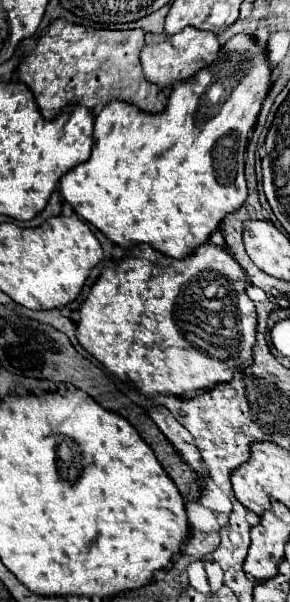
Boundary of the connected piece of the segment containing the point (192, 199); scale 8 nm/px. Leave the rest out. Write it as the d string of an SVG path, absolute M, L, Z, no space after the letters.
M236 34L222 50L220 56L214 64L210 64L208 68L200 70L194 78L190 78L188 82L178 82L172 86L172 94L168 98L168 106L162 114L148 114L138 110L136 106L130 106L128 102L122 100L112 100L108 102L102 112L96 116L94 120L94 146L92 146L92 156L88 162L76 166L74 170L70 170L62 180L60 180L60 194L64 198L64 202L68 202L72 206L72 210L84 218L86 222L90 222L92 226L96 226L108 240L112 240L114 244L122 246L122 248L134 248L138 244L150 244L154 250L158 250L164 256L170 258L186 258L188 254L194 254L194 250L202 244L206 244L206 240L210 238L210 234L214 230L218 230L218 226L222 224L222 220L232 214L234 210L240 210L242 204L246 202L246 180L244 180L244 152L248 146L248 134L250 128L256 124L256 118L260 114L262 102L268 96L270 90L270 80L272 80L272 68L266 56L264 46L246 36L246 34Z

